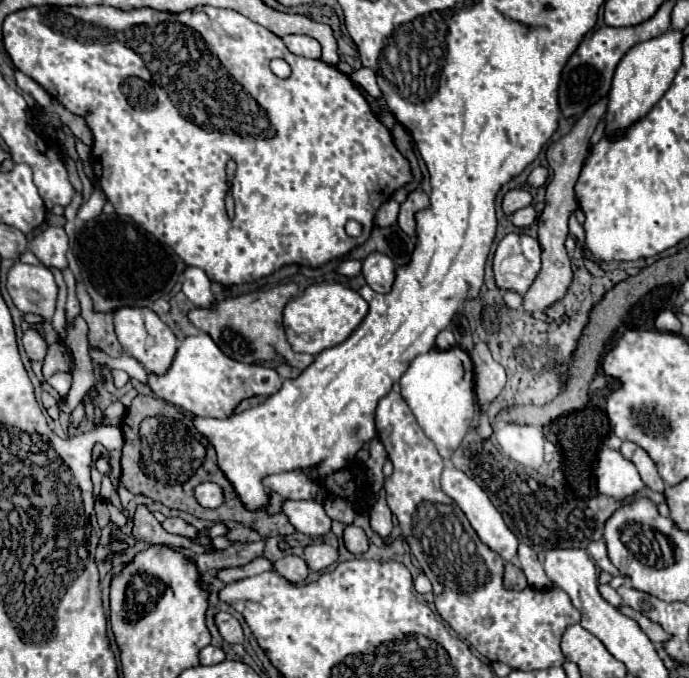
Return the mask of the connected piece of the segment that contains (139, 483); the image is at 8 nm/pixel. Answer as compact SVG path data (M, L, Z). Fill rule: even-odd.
M137 395L133 403L127 407L127 413L121 423L121 431L125 437L125 443L121 449L121 479L119 481L133 495L151 497L153 501L159 501L169 509L179 509L207 521L229 521L229 519L239 521L243 525L255 527L257 533L263 537L287 537L293 533L293 525L283 513L279 515L267 515L267 511L253 513L239 503L239 497L235 495L231 483L225 479L225 475L217 467L215 449L211 445L207 445L205 449L203 435L193 427L191 419L181 409L157 397ZM205 481L217 481L223 487L225 503L221 507L203 509L201 505L197 505L193 497L193 489Z

